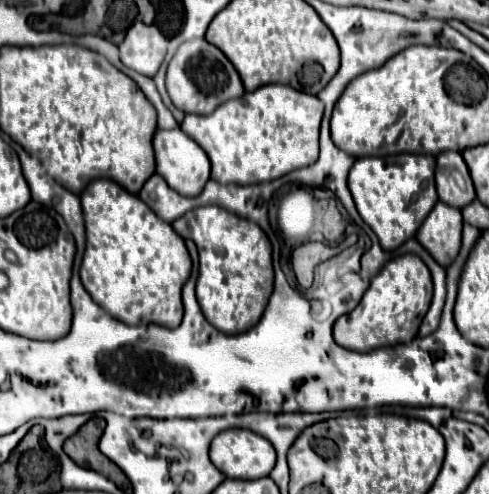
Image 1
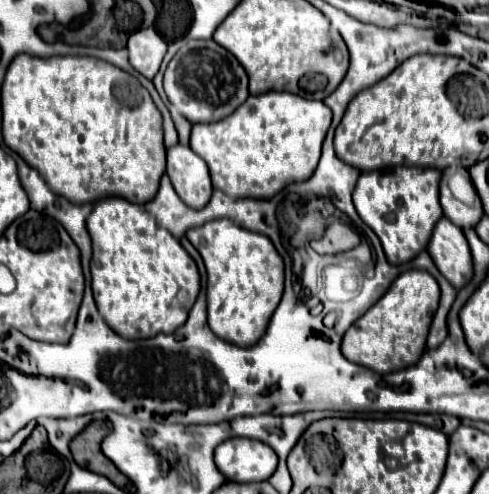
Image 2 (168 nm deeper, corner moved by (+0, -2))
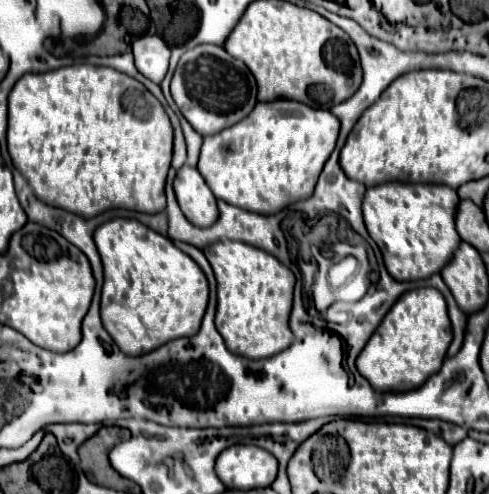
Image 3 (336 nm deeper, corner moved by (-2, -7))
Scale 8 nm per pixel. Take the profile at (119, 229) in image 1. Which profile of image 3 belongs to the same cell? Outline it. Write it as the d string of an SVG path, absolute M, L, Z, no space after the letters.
M114 218L96 228L94 242L104 264L104 286L100 300L102 324L124 354L138 356L156 350L168 340L194 336L198 332L208 304L208 280L204 272L200 272L198 264L180 252L172 240L160 236L134 218Z

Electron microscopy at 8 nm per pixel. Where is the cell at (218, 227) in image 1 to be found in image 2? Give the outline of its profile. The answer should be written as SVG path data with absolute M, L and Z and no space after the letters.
M230 219L208 221L186 233L208 271L208 325L224 341L250 347L266 333L284 291L284 261L266 235L246 231Z

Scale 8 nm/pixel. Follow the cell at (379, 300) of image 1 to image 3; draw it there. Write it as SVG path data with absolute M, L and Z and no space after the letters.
M416 288L400 296L384 320L378 324L364 350L356 358L356 368L370 380L372 388L386 390L412 390L418 388L432 372L438 372L444 352L452 342L452 326L446 312L444 296L436 288Z

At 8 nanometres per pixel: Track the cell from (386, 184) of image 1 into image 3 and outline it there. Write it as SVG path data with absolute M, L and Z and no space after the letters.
M388 182L366 190L362 202L364 224L370 238L382 250L390 276L396 280L420 280L448 264L448 256L452 254L452 248L456 248L456 240L460 240L452 224L456 200L456 190L444 184Z

